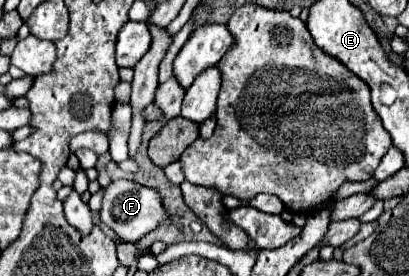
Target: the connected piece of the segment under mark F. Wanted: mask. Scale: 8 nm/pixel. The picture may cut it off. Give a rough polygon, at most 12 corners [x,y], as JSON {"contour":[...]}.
{"contour":[[105,189],[99,217],[125,243],[169,223],[155,189]]}

